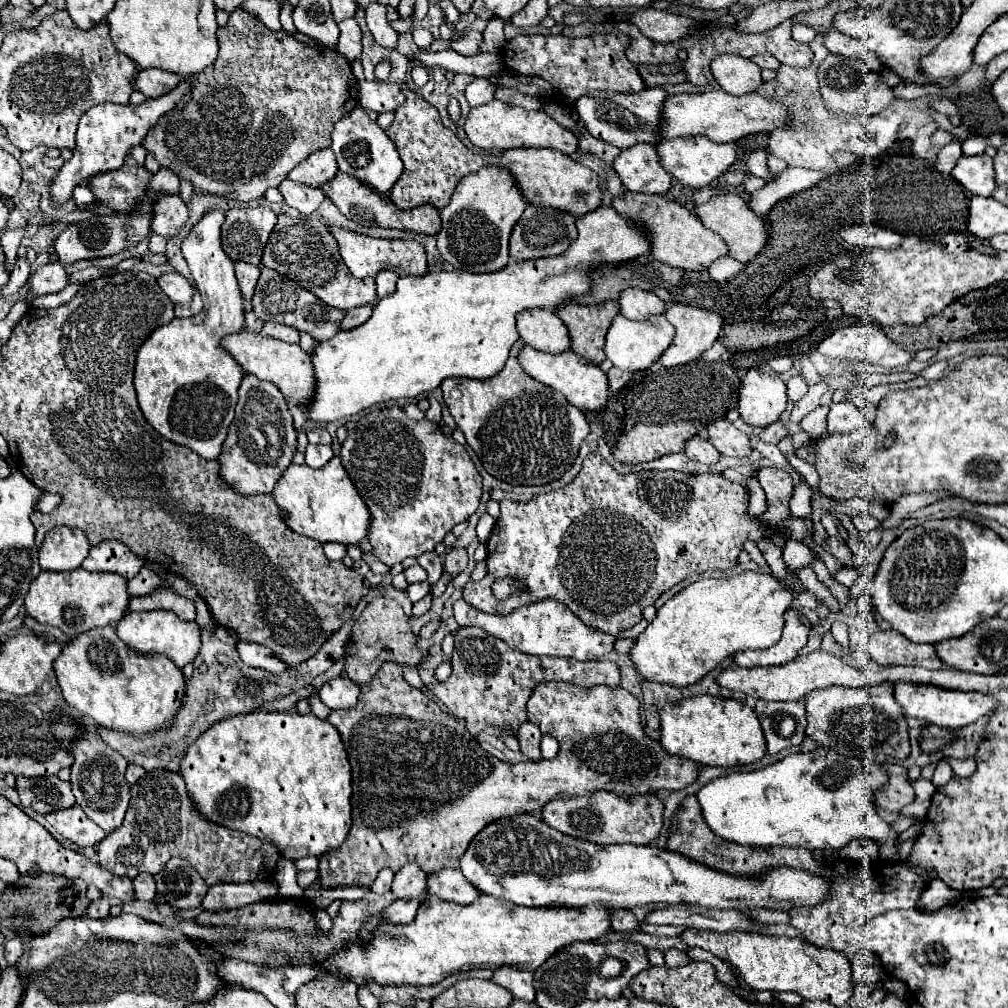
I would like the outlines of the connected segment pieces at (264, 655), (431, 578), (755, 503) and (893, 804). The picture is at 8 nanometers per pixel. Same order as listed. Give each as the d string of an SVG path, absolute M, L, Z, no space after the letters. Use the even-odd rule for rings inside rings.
M238 640L236 642L236 650L238 650L242 662L248 664L248 666L254 666L254 668L260 666L262 670L268 670L268 672L274 672L274 674L278 674L278 672L282 672L282 670L288 668L266 646L260 646L256 642Z
M426 552L426 554L418 556L418 562L426 568L426 572L428 572L428 582L430 582L430 586L434 586L434 584L438 582L440 574L442 574L442 562L440 562L438 554L436 554L436 552Z
M752 476L748 480L748 488L750 488L750 506L748 506L748 516L758 516L766 510L766 498L762 492L762 486L758 484L758 480Z
M884 762L884 770L888 774L888 782L882 790L876 792L874 802L882 808L888 808L892 812L898 812L902 806L910 804L915 799L915 791L912 784L906 780L906 768L900 764Z

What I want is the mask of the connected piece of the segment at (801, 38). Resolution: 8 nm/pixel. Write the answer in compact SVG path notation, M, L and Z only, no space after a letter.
M794 24L792 26L792 36L798 40L798 42L812 42L814 36L816 36L816 30L814 28L808 28L808 26L802 26L802 24Z

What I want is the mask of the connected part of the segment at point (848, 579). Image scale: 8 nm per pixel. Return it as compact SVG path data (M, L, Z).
M842 566L842 568L836 570L836 580L844 586L852 586L856 578L858 578L858 568L856 566L850 566L850 568Z

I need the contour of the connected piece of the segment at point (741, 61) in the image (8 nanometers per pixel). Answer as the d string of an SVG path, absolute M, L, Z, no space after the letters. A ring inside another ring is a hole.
M716 56L710 68L712 68L714 80L722 86L722 90L734 96L750 94L762 84L760 68L748 58Z

